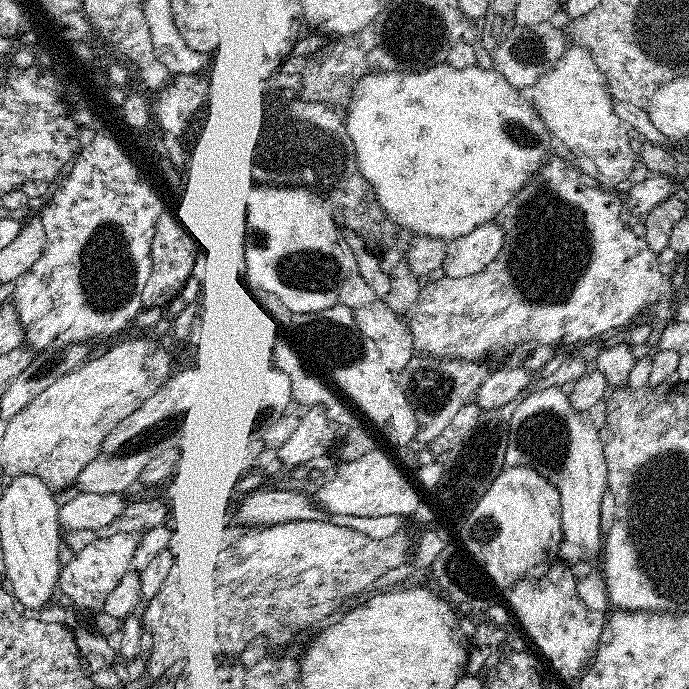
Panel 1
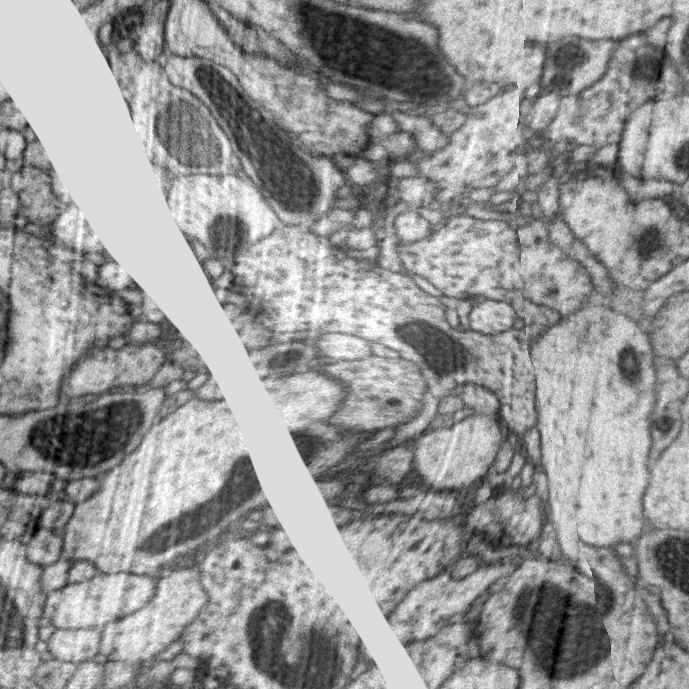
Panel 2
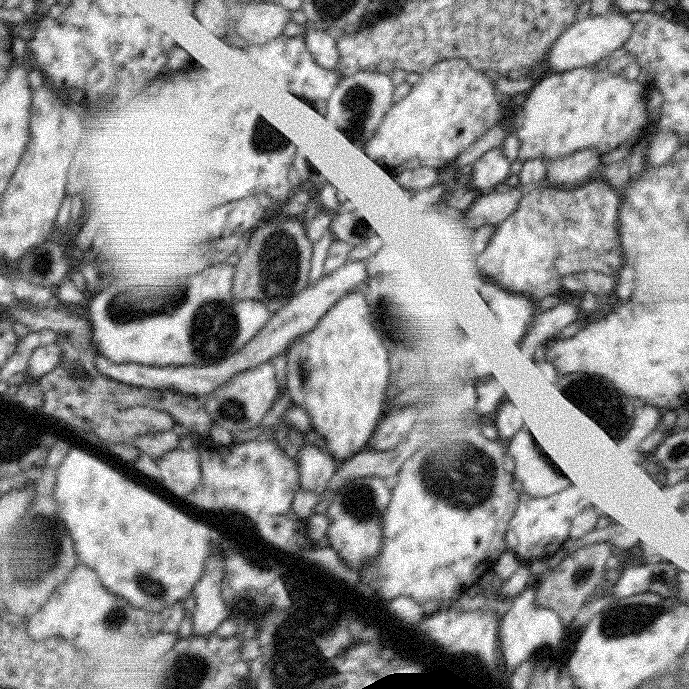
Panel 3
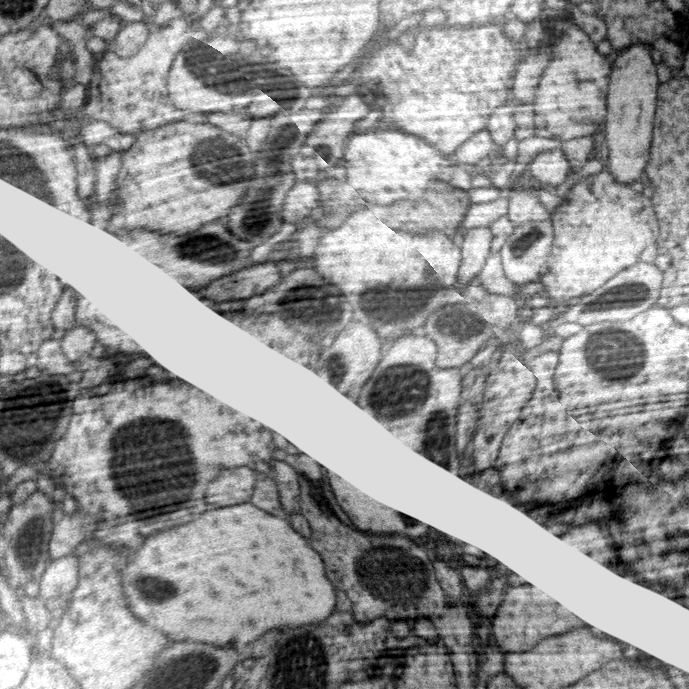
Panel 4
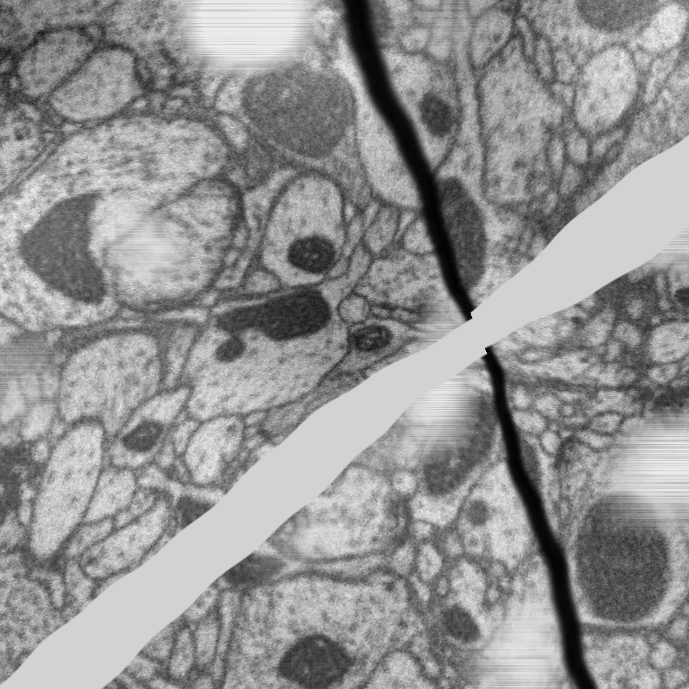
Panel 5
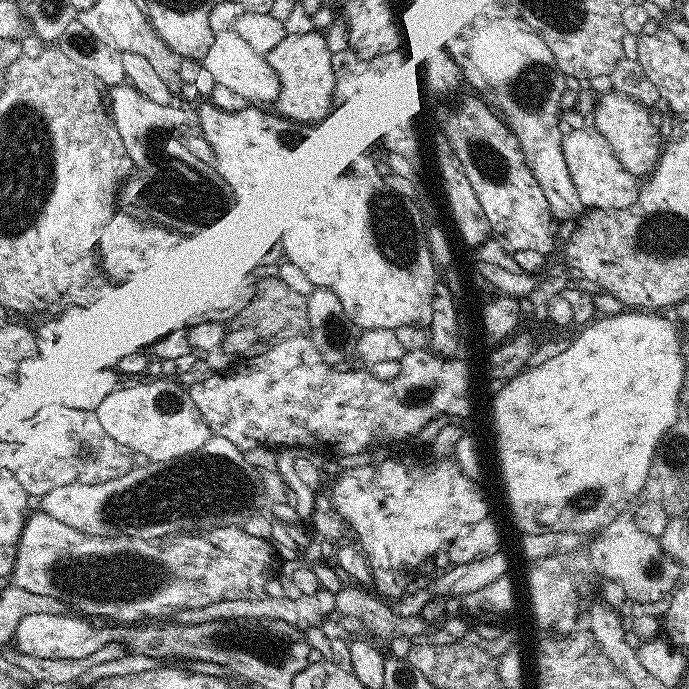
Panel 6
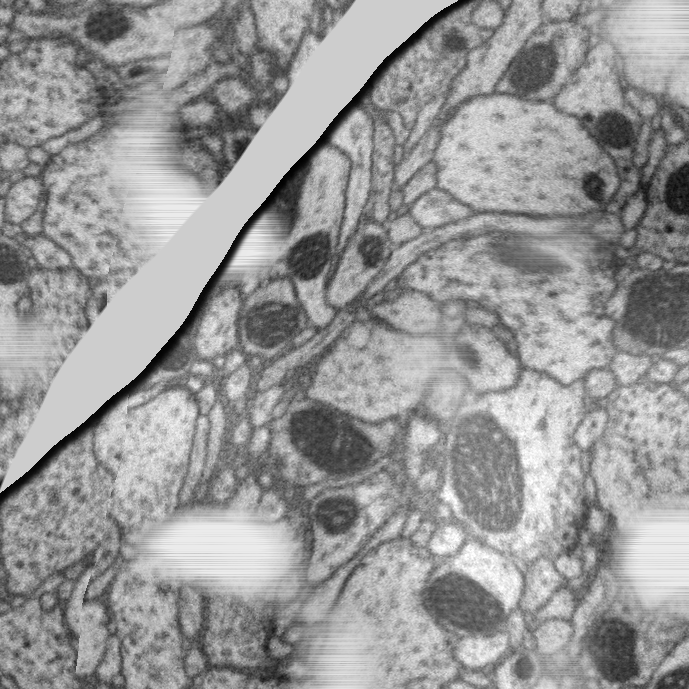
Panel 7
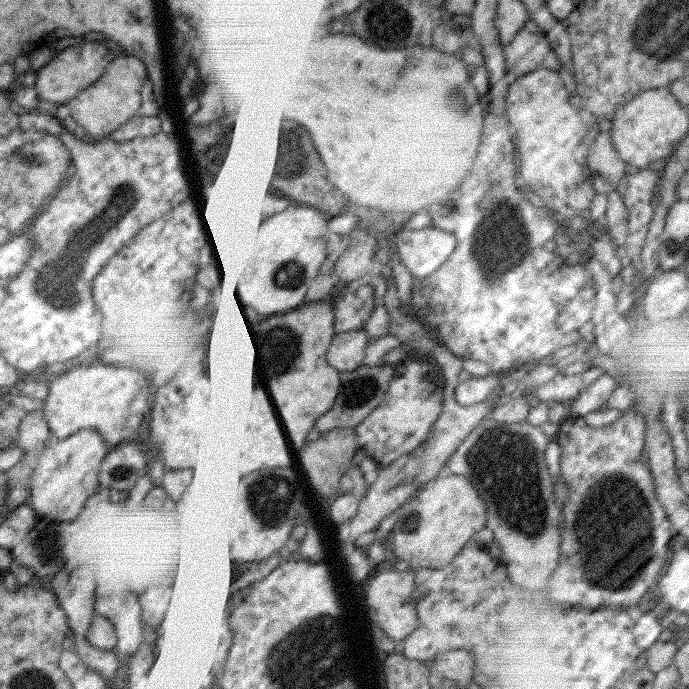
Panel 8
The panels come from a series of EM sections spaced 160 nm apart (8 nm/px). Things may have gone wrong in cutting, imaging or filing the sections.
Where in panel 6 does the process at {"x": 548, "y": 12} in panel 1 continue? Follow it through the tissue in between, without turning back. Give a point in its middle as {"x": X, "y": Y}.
{"x": 624, "y": 554}

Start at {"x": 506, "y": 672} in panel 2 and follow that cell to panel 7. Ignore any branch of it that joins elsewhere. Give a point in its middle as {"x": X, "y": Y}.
{"x": 125, "y": 35}

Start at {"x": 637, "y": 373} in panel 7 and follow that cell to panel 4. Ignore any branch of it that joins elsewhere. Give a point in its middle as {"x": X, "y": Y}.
{"x": 52, "y": 361}

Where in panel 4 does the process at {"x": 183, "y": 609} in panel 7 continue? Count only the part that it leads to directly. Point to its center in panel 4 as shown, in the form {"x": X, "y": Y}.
{"x": 527, "y": 77}

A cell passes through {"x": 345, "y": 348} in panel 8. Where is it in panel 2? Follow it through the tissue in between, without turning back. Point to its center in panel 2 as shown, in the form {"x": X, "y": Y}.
{"x": 339, "y": 347}

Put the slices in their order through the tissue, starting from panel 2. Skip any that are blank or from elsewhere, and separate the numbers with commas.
2, 6, 8, 5, 1, 4, 3, 7

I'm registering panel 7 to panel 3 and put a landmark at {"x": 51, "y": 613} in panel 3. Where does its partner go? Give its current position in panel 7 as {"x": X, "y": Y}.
{"x": 584, "y": 76}

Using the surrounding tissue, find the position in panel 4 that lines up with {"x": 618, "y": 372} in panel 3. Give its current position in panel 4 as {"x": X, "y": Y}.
{"x": 278, "y": 63}

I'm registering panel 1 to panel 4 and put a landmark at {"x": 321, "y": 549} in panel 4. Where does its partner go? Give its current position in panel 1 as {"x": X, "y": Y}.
{"x": 386, "y": 175}

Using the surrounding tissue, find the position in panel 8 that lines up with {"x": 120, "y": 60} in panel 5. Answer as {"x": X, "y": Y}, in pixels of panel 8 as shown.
{"x": 151, "y": 60}

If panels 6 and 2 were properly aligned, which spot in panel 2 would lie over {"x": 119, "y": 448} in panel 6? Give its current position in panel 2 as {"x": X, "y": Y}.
{"x": 215, "y": 156}

